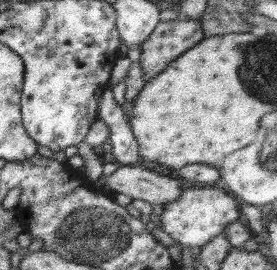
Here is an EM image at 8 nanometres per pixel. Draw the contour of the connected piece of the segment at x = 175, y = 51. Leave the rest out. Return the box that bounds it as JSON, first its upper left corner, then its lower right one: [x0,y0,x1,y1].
[139,17,203,82]

